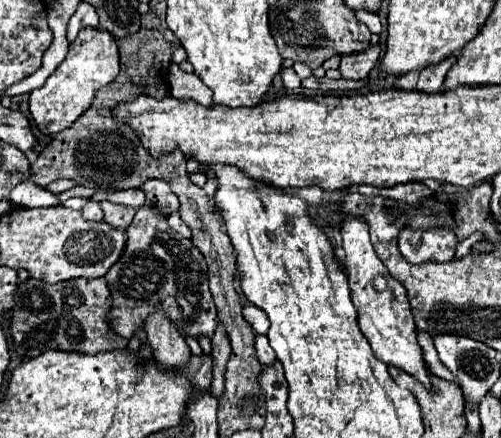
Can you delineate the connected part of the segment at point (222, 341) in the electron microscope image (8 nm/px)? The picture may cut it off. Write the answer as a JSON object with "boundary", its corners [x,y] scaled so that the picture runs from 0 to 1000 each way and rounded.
{"boundary":[[[435,733],[435,747],[427,756],[423,769],[423,815],[427,815],[427,874],[423,874],[423,897],[431,906],[439,906],[439,897],[447,893],[447,842],[459,815],[459,779],[455,779],[455,760],[443,747],[443,737]]]}

